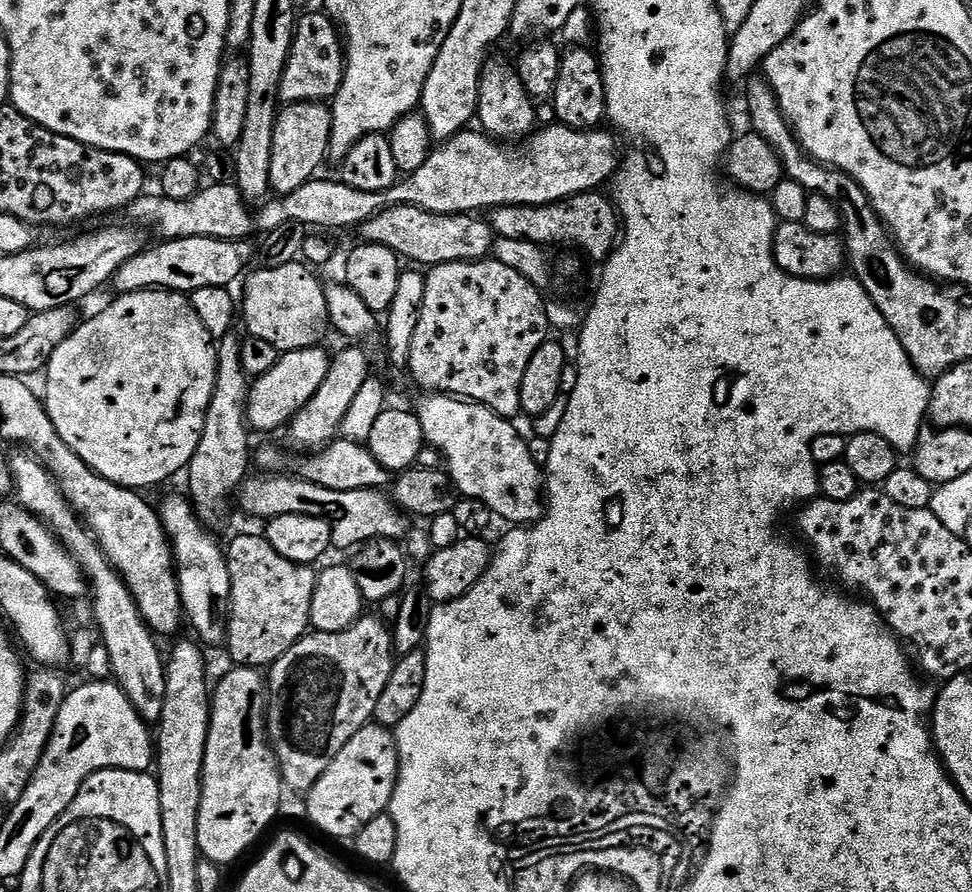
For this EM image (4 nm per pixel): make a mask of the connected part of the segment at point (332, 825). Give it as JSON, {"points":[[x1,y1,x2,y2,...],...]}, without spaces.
{"points":[[370,722,330,762,326,774,306,794,308,816,316,828,328,836,355,837,370,818,387,813,400,773,400,759,395,735,375,722]]}

